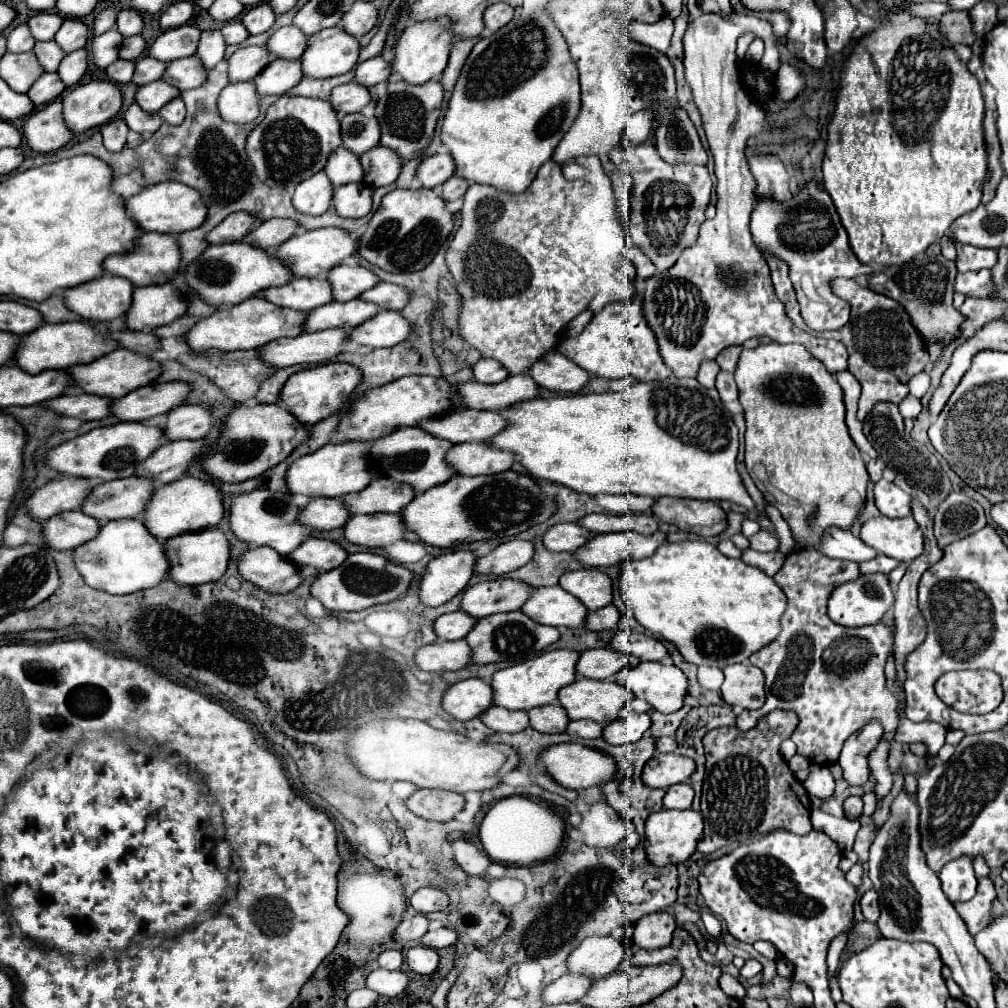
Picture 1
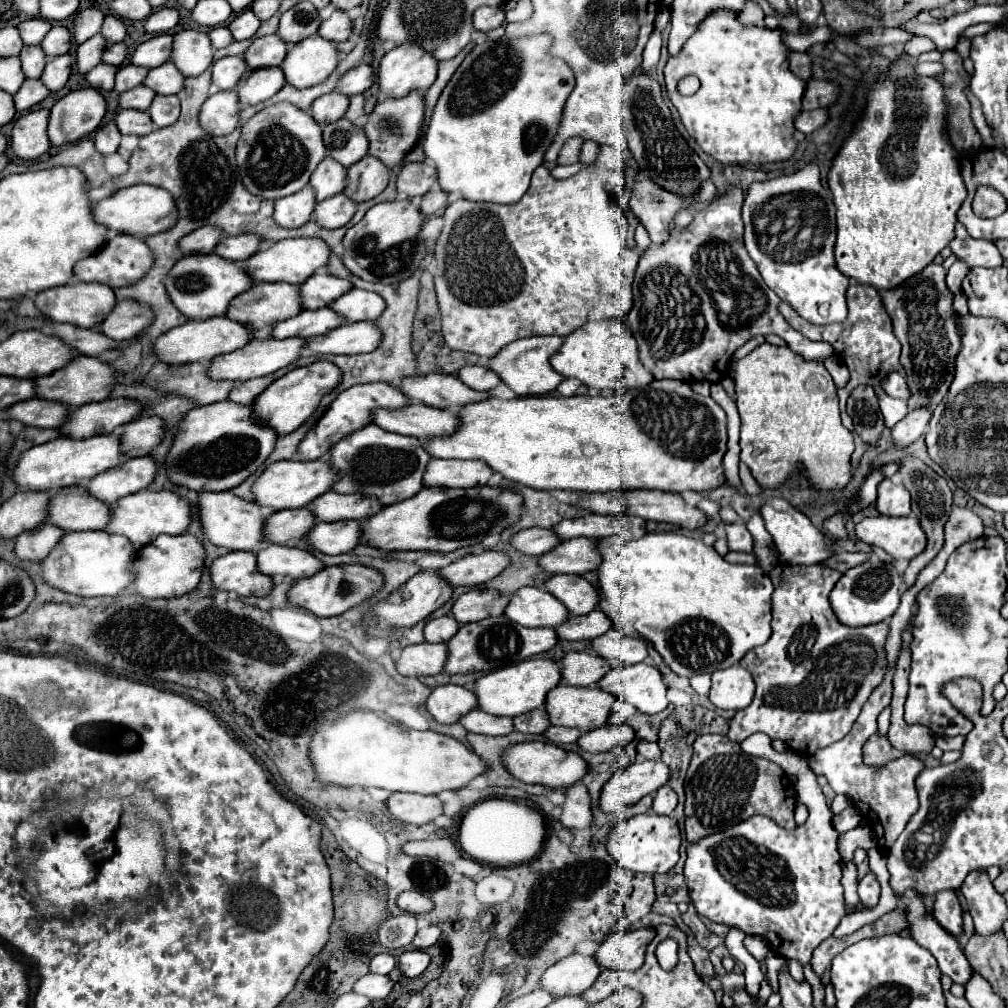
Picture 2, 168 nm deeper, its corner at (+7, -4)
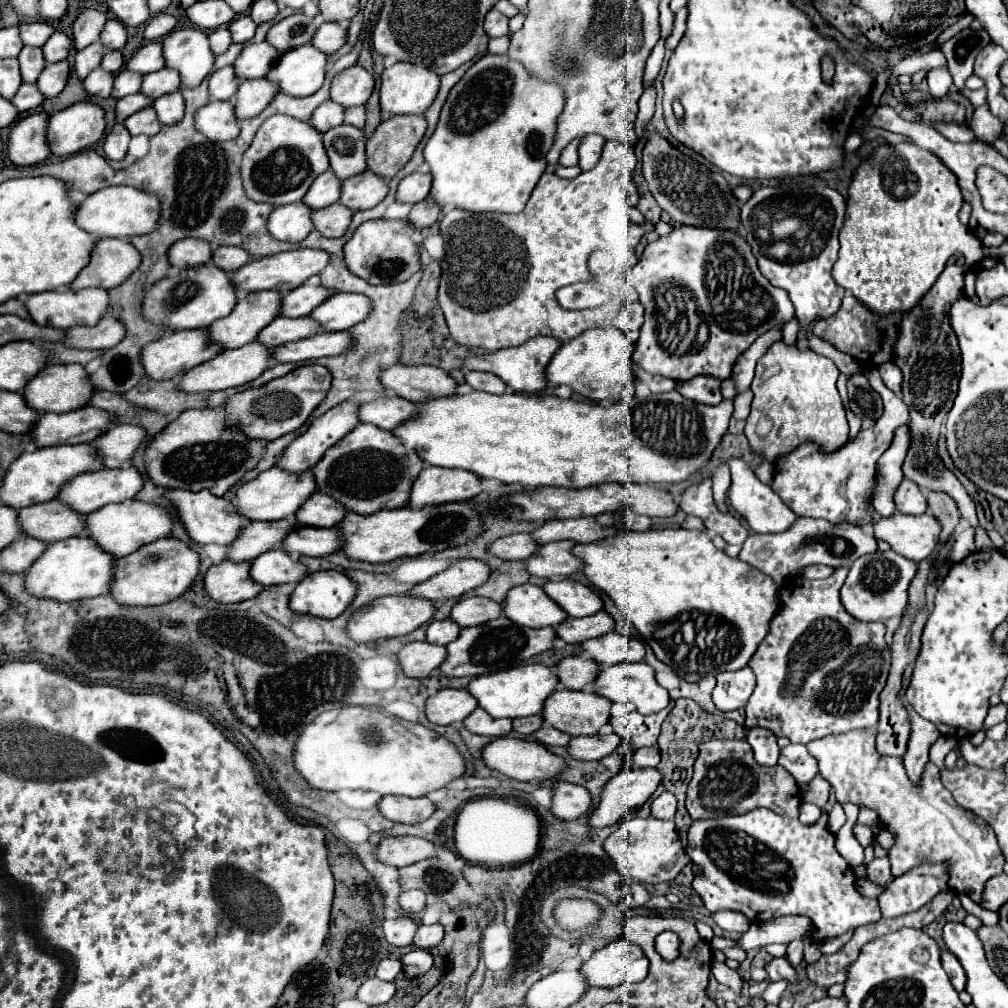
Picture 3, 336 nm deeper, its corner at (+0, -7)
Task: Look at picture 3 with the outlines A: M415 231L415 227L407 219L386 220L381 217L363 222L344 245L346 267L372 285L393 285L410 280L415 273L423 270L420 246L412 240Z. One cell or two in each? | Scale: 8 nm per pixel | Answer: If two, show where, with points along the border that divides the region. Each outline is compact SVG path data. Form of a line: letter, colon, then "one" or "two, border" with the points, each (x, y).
A: one

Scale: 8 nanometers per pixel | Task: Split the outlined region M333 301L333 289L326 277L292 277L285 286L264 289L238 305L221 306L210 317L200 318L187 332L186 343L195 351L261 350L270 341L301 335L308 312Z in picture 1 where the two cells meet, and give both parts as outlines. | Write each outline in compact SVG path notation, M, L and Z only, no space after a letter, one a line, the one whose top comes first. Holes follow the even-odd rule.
M292 277L285 286L264 289L260 295L279 307L305 312L334 301L333 289L326 277Z
M256 294L238 305L221 306L210 317L200 319L186 334L188 347L195 351L231 352L261 350L270 341L298 337L304 332L308 312L279 307Z

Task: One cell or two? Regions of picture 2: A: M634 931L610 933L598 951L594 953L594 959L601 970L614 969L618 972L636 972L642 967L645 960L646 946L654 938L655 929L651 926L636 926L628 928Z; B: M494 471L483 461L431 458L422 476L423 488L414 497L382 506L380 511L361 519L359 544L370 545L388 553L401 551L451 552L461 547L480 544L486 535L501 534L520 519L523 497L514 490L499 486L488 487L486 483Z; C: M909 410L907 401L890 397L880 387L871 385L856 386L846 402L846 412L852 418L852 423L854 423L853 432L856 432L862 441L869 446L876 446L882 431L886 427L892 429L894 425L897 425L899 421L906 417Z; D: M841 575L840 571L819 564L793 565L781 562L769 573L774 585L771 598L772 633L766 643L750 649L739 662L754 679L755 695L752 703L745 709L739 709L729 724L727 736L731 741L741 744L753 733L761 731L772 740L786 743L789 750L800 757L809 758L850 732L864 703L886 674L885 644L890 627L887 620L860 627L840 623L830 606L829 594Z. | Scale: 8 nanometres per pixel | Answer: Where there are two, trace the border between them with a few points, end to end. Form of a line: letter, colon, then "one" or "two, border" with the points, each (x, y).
A: one
B: two, border (486, 485), (476, 485), (467, 488), (423, 486)
C: two, border (876, 387), (874, 392), (877, 396), (879, 411), (885, 427)
D: one

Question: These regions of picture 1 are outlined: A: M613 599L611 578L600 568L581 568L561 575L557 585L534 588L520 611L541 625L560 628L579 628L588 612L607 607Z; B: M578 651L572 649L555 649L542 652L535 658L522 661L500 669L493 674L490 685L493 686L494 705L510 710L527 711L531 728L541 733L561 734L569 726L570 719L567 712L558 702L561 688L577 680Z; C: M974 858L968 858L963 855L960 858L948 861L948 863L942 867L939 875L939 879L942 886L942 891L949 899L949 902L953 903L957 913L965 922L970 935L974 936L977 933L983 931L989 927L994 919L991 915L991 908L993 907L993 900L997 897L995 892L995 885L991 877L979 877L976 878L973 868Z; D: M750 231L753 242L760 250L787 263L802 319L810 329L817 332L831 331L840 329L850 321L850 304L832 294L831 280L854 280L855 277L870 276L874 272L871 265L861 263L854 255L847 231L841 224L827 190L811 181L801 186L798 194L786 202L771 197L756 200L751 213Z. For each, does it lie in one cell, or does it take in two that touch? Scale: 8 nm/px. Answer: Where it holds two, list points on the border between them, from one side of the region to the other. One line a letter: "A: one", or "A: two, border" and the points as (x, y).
A: two, border (558, 583), (572, 594), (588, 611)
B: two, border (556, 701), (542, 706), (535, 706), (527, 711)
C: two, border (978, 878), (975, 894), (968, 900), (958, 901), (954, 904)
D: one

